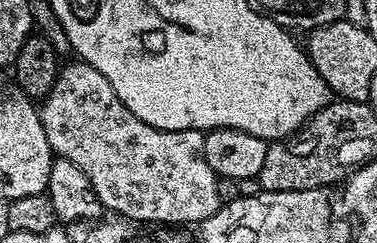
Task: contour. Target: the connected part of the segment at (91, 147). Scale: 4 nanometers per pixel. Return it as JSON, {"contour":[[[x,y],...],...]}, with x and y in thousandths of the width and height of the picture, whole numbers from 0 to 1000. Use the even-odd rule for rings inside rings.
{"contour":[[[218,255],[196,259],[183,267],[180,280],[178,267],[159,276],[156,309],[146,321],[146,350],[138,354],[130,387],[111,412],[109,440],[103,444],[109,519],[119,535],[119,568],[130,568],[130,601],[138,630],[154,654],[194,667],[194,683],[215,683],[215,700],[225,700],[225,733],[236,733],[236,749],[247,765],[257,815],[273,835],[276,860],[292,864],[318,893],[334,893],[350,914],[393,905],[401,922],[422,922],[411,930],[496,930],[485,922],[520,930],[538,901],[549,901],[568,881],[581,860],[586,827],[576,798],[576,728],[570,708],[554,700],[554,667],[544,667],[544,634],[538,630],[541,547],[528,535],[451,543],[448,535],[427,535],[424,527],[395,519],[395,502],[374,502],[374,486],[363,486],[363,469],[353,469],[353,453],[342,453],[342,436],[332,436],[332,420],[321,420],[321,403],[310,403],[300,354],[289,354],[279,305],[247,288],[247,272],[236,272],[233,263]]]}

